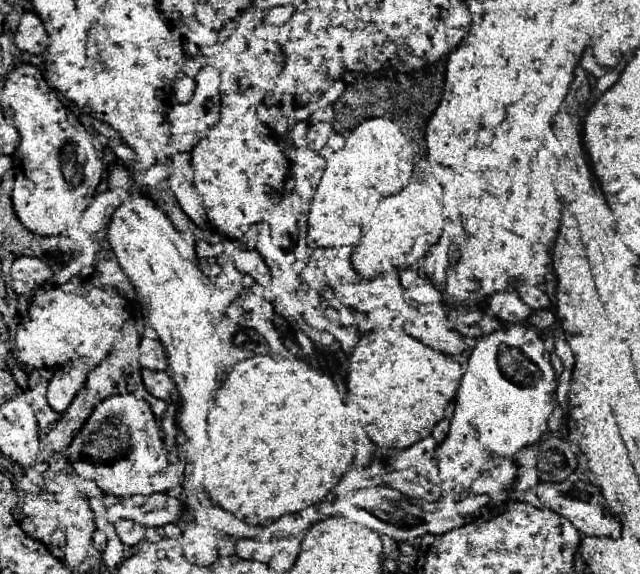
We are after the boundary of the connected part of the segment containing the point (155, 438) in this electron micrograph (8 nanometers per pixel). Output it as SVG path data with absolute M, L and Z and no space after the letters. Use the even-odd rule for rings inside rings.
M132 394L110 396L92 408L88 420L80 426L80 432L72 436L72 444L68 444L64 456L68 466L82 480L94 482L106 496L150 496L156 492L168 492L178 484L176 466L168 460L162 438L164 434L156 422L154 410L144 398Z

